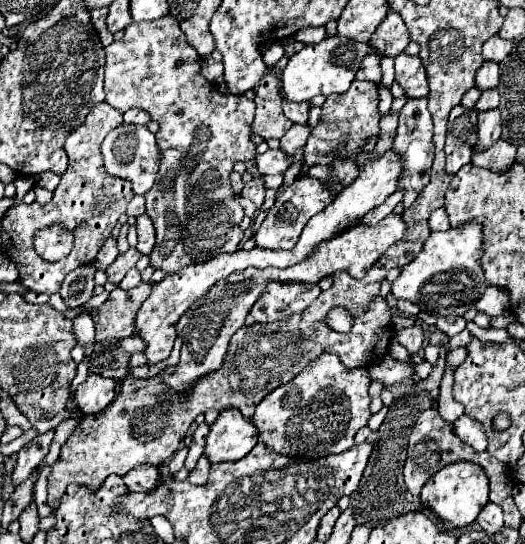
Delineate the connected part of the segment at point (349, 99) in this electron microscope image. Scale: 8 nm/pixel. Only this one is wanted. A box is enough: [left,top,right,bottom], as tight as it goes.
[305,81,381,167]

